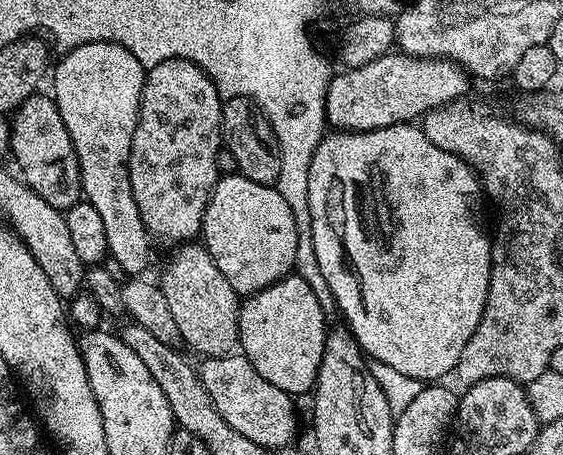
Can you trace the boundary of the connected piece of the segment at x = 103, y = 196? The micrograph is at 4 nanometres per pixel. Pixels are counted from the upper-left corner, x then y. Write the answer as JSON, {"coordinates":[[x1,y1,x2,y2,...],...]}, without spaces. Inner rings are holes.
{"coordinates":[[85,42,82,46,77,46,73,50,66,50,60,55,61,63,54,65,51,70,51,78,53,74,53,91,51,97,59,108,59,116,63,116,63,124,67,128,67,132,71,136,71,144,75,148,75,156,79,164,79,172,81,173,81,192,84,201,91,204,91,208,95,208,99,212,99,216,103,220,103,228,107,231,107,248,109,249,108,257,113,258,112,265,118,271,126,270,126,275,141,276,146,273,145,269,149,266,149,245,151,239,149,229,143,224,143,216,139,212,139,204,135,204,135,192,131,188,131,176,129,175,129,161,131,160,131,152,133,151,133,137,135,136,135,128,137,127,137,119,141,116,141,93,145,87,146,67,139,64,139,60,135,60,135,56,131,56,131,52,127,52,127,48,123,48,114,42]]}

